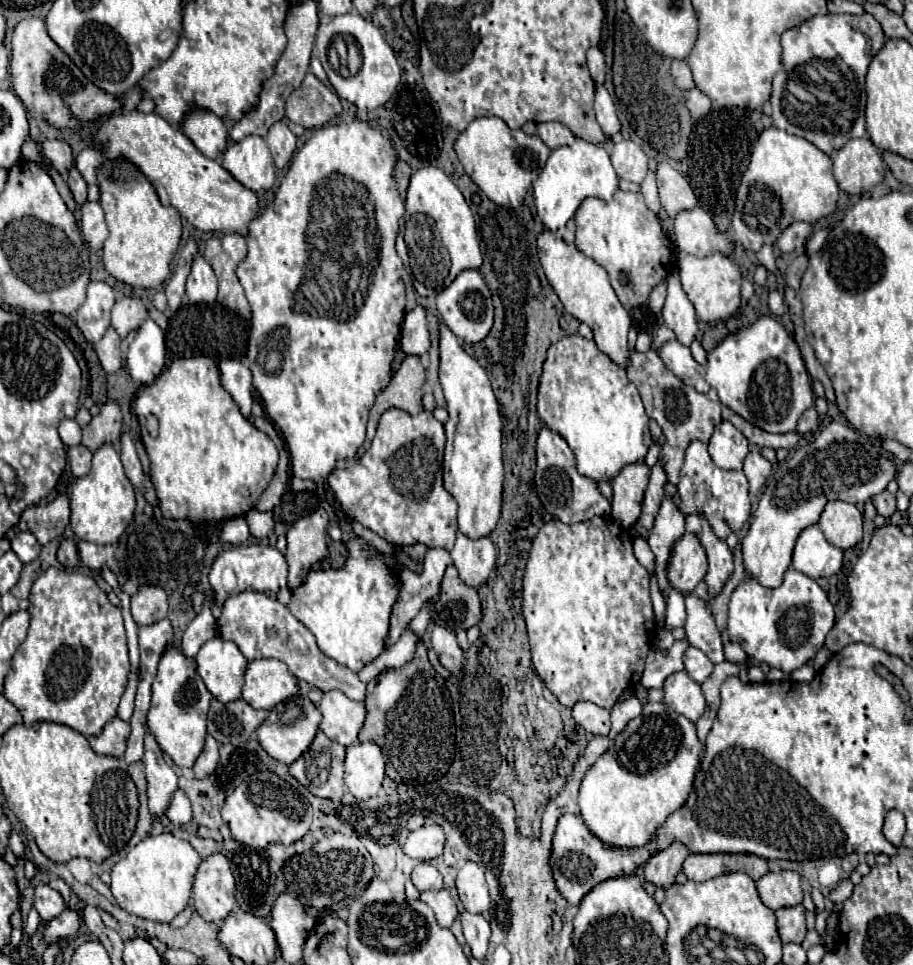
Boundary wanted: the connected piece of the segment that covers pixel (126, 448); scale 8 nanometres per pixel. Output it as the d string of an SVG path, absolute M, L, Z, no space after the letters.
M122 434L120 454L122 454L122 464L124 464L124 470L126 470L126 476L132 482L132 486L142 490L142 494L144 494L144 498L146 498L146 502L150 506L156 506L158 500L156 500L156 494L154 494L150 476L144 474L144 470L142 470L142 464L140 464L140 460L136 456L136 448L134 448L134 444L130 440L130 434Z

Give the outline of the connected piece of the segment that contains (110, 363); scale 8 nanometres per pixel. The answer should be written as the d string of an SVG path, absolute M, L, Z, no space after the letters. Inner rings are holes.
M114 328L106 330L104 338L94 344L94 350L98 354L98 360L104 368L104 372L110 374L110 372L116 372L120 368L120 360L122 360L122 356L120 356L120 338L116 336Z

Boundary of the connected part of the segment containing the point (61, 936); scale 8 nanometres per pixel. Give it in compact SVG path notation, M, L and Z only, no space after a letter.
M66 908L60 916L56 916L44 924L44 942L50 946L54 942L74 938L78 932L78 926L80 926L78 912Z

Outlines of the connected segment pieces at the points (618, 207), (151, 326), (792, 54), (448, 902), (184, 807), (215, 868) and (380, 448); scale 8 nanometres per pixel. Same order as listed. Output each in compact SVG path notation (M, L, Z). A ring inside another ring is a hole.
M616 190L610 202L602 198L588 198L576 210L576 246L588 258L596 260L610 278L610 284L624 308L638 308L646 304L650 290L668 276L668 262L672 256L672 242L662 232L660 220L644 204L640 192Z
M146 320L130 344L128 350L128 372L132 380L140 384L152 384L152 380L160 374L164 368L164 356L166 356L166 344L164 344L164 332L158 324L152 320Z
M826 14L814 16L804 24L790 28L782 34L782 70L774 76L772 82L772 120L774 126L786 130L788 134L796 134L814 142L826 154L838 150L840 142L850 138L862 138L866 134L864 122L864 108L866 108L866 90L864 90L864 76L872 56L884 44L884 32L874 16L870 14Z
M444 888L442 890L436 890L436 892L422 890L420 892L420 900L426 902L434 910L436 920L438 920L438 924L442 928L450 928L452 926L452 922L458 916L458 908L456 908L452 896L448 894L448 890L444 890Z
M178 788L172 798L170 798L170 804L166 808L166 818L176 824L176 826L182 826L182 824L188 824L192 820L192 806L190 806L190 800L188 796Z
M216 852L202 860L196 872L192 902L196 912L206 922L220 922L228 916L236 904L236 884L228 860L224 854Z
M390 408L380 418L372 446L346 470L334 470L328 476L328 486L334 490L346 516L358 520L388 542L422 542L428 548L444 548L450 552L458 530L458 506L442 486L444 442L444 428L432 412L422 410L412 416L404 410ZM394 460L424 460L428 472L394 472Z

